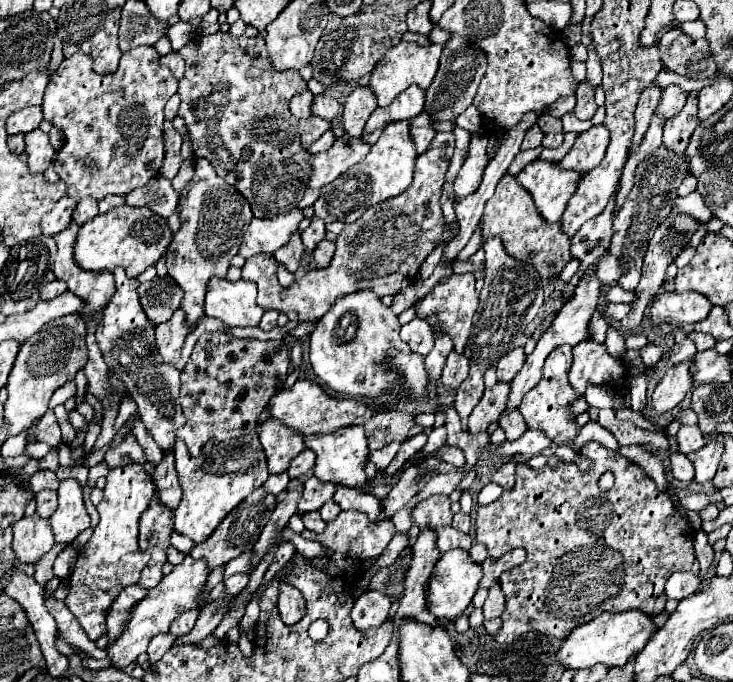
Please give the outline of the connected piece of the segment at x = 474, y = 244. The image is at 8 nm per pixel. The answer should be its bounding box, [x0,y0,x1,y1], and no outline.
[458,230,482,260]

